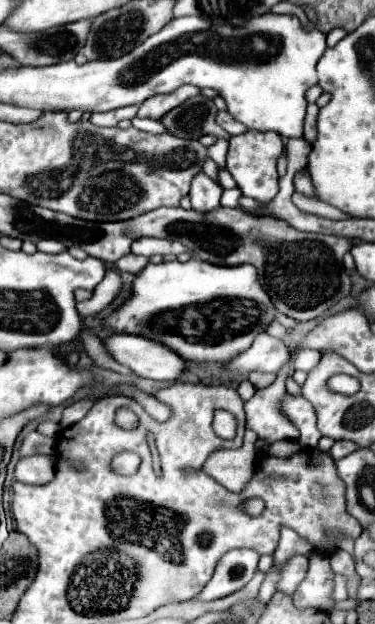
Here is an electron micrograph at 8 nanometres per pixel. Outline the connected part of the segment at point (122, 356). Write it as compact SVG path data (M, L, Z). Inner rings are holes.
M113 334L103 340L105 350L123 366L131 368L137 376L153 378L153 380L177 380L181 372L185 370L185 360L173 354L167 346L161 346L159 342L149 342L147 338L137 338L135 334Z

